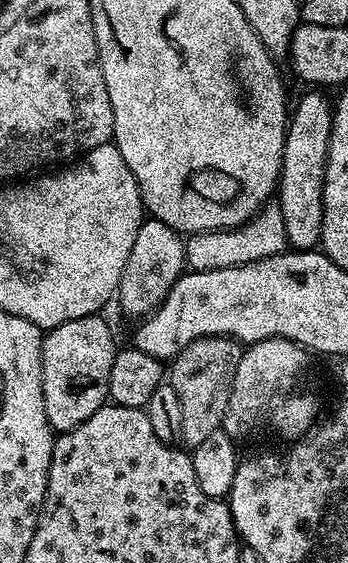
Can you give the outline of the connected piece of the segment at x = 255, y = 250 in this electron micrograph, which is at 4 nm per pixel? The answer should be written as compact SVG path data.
M268 204L256 217L243 222L232 230L211 230L201 234L187 235L184 242L184 260L189 271L217 270L250 264L254 260L266 260L289 249L286 224L282 220L279 205Z

